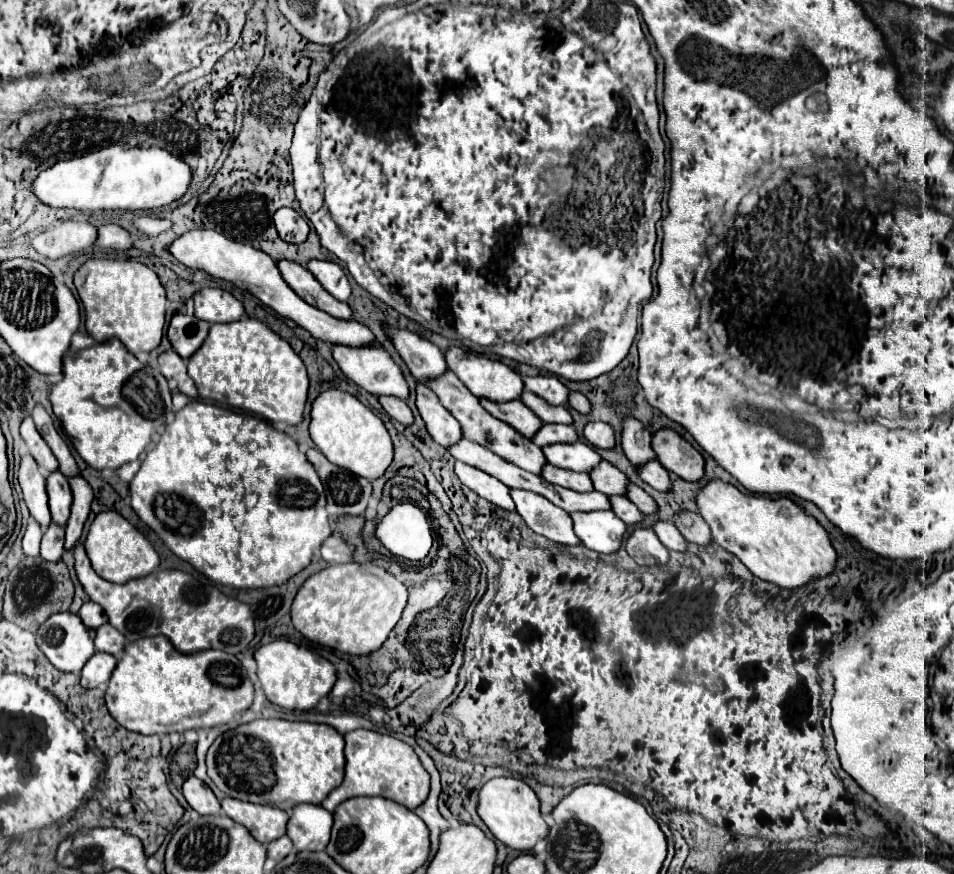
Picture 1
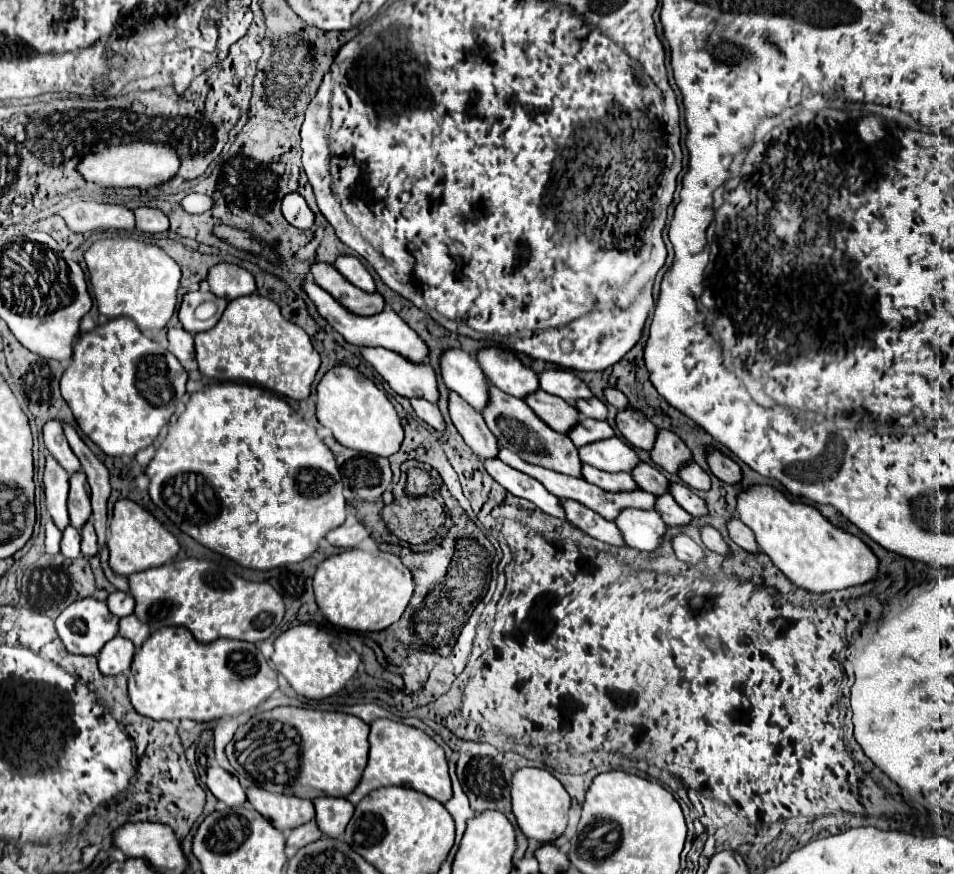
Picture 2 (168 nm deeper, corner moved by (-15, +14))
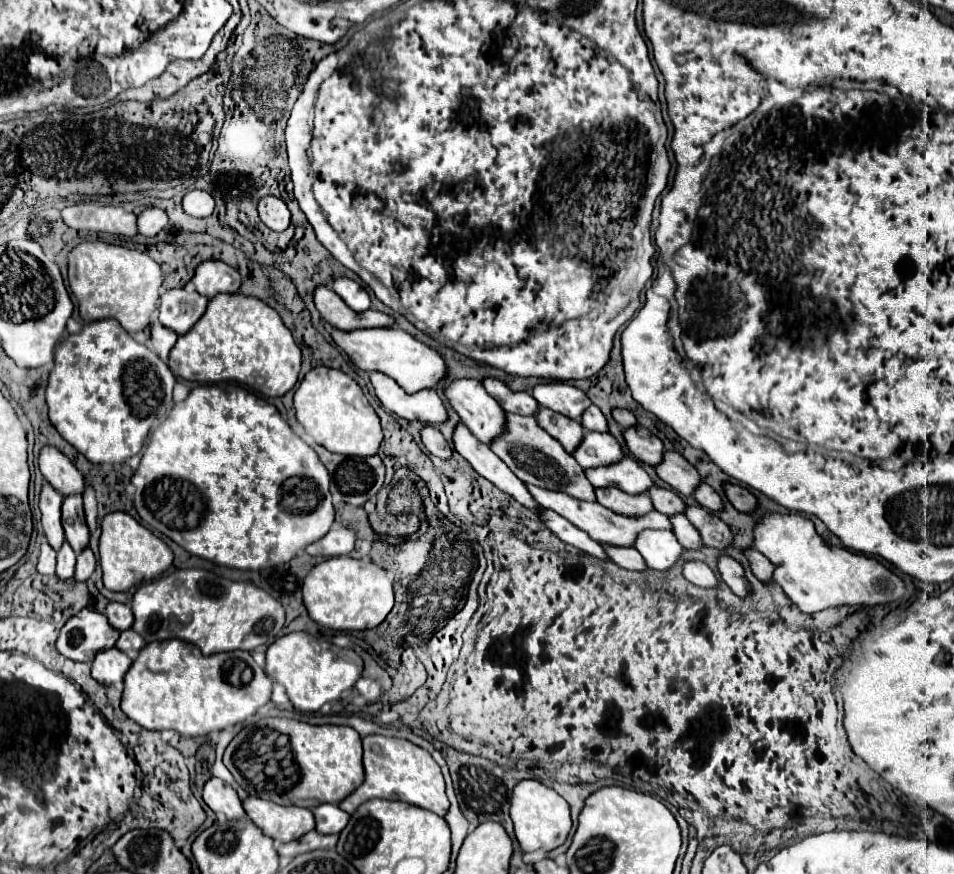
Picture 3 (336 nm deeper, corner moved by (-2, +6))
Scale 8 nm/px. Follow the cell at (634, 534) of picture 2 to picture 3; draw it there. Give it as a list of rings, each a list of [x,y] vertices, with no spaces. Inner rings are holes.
[[[642,530],[634,540],[634,548],[654,570],[668,570],[684,550],[670,530]]]

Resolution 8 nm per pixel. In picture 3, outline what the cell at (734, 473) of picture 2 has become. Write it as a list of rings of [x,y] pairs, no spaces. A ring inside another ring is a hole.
[[[724,484],[724,494],[730,500],[730,504],[740,512],[752,512],[756,506],[756,498],[738,484]]]

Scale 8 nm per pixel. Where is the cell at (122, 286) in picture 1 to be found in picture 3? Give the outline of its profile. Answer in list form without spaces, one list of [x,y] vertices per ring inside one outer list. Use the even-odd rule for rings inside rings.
[[[96,240],[82,242],[68,254],[68,282],[78,298],[84,322],[114,318],[128,334],[136,334],[150,324],[150,316],[158,308],[162,270],[150,256],[138,250]]]

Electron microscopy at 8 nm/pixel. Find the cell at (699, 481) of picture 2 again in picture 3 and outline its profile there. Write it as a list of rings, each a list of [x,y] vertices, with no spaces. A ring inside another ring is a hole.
[[[698,484],[692,496],[694,496],[694,500],[696,500],[700,506],[704,506],[704,508],[708,508],[708,510],[712,510],[712,512],[722,510],[722,500],[720,500],[720,496],[718,496],[708,484]]]

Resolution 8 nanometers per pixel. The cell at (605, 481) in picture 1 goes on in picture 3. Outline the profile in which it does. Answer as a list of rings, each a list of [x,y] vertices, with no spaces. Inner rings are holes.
[[[652,486],[652,488],[648,490],[648,496],[650,496],[654,508],[656,508],[658,512],[666,514],[666,516],[670,516],[670,514],[680,514],[680,512],[682,512],[682,506],[686,506],[684,500],[682,500],[676,492],[666,490],[666,488]]]

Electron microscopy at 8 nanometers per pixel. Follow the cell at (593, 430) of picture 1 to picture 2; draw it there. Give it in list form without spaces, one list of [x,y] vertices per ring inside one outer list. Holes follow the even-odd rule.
[[[633,408],[621,410],[617,414],[617,428],[623,434],[623,438],[635,448],[641,448],[641,450],[649,452],[655,444],[657,426],[653,424],[653,438],[651,438],[651,422],[639,410],[633,410]]]

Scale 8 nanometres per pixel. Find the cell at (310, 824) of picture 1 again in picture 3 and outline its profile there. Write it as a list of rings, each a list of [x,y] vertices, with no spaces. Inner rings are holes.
[[[320,804],[314,808],[316,832],[320,834],[338,834],[348,824],[348,814],[336,804]]]

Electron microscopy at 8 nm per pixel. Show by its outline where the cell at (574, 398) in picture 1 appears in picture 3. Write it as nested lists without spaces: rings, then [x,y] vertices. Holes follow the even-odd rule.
[[[614,408],[614,410],[612,410],[612,418],[614,418],[622,428],[630,428],[630,426],[634,426],[634,424],[636,424],[634,414],[632,414],[632,412],[628,412],[628,410]]]

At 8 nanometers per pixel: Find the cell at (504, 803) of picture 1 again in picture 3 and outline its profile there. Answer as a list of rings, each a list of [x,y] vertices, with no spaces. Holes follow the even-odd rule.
[[[522,780],[514,786],[510,800],[510,818],[514,822],[516,840],[520,842],[522,852],[534,852],[534,850],[550,852],[564,844],[572,828],[568,802],[538,780]]]

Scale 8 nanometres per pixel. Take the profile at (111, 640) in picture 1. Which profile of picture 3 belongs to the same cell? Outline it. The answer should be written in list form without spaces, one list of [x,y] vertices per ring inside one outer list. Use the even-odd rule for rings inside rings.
[[[124,630],[124,632],[120,632],[120,638],[116,642],[116,648],[122,650],[122,652],[126,652],[130,658],[136,658],[138,652],[140,652],[140,648],[144,644],[146,642],[144,642],[144,638],[140,634],[136,634],[134,630]]]

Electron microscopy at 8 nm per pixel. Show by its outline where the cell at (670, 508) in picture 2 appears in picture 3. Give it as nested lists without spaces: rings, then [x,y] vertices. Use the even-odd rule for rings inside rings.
[[[672,514],[672,516],[668,516],[668,520],[672,524],[674,536],[678,538],[678,542],[684,548],[700,548],[702,546],[702,540],[700,540],[698,530],[682,514]]]

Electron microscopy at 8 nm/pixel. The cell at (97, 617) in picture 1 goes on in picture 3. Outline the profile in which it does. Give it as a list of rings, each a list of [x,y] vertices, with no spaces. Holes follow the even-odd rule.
[[[110,602],[106,606],[106,618],[110,622],[110,626],[114,626],[116,630],[128,630],[134,622],[132,610],[128,604],[120,604],[120,602]]]

